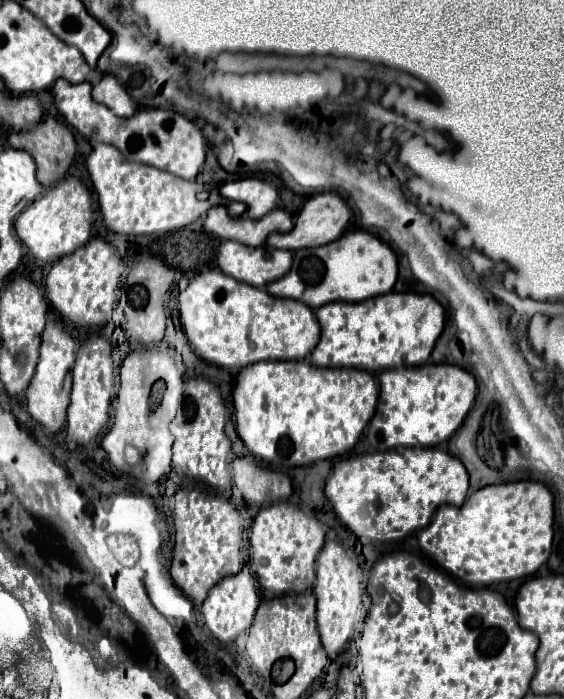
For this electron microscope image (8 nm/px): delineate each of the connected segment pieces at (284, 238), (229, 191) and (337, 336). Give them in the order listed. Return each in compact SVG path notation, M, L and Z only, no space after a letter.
M322 192L322 194L312 196L304 204L302 212L296 218L296 226L290 232L272 232L272 236L268 236L268 240L266 240L266 244L270 244L272 248L288 248L288 250L330 244L332 240L342 236L348 220L350 220L350 208L346 206L346 202L336 192Z
M244 178L224 182L220 186L220 194L228 200L238 200L248 204L248 216L260 218L272 212L278 202L278 188L270 180L262 178Z
M388 292L364 302L332 302L316 310L322 334L310 354L316 366L344 366L378 372L396 366L424 364L442 334L444 308L430 294Z

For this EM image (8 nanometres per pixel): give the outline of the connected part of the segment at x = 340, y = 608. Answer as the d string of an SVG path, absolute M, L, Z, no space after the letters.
M328 540L318 556L318 572L316 572L316 586L314 594L318 598L316 616L318 616L318 632L322 646L330 658L338 656L348 640L354 634L354 628L360 620L362 612L362 570L356 560L348 556L348 552L336 540Z

